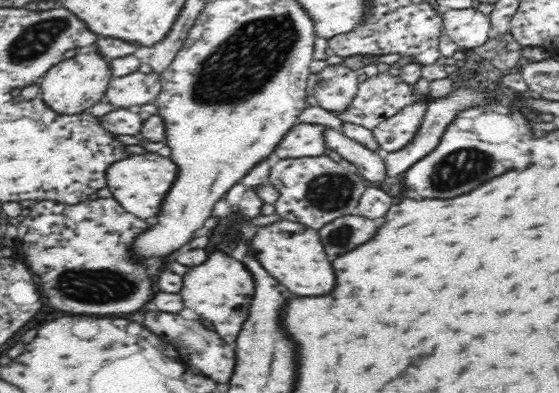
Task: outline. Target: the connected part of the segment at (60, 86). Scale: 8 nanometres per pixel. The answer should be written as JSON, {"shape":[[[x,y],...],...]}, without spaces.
{"shape":[[[78,54],[74,58],[55,65],[40,78],[39,97],[55,113],[62,115],[80,114],[102,100],[102,96],[104,96],[113,77],[110,73],[109,62],[99,54]]]}

